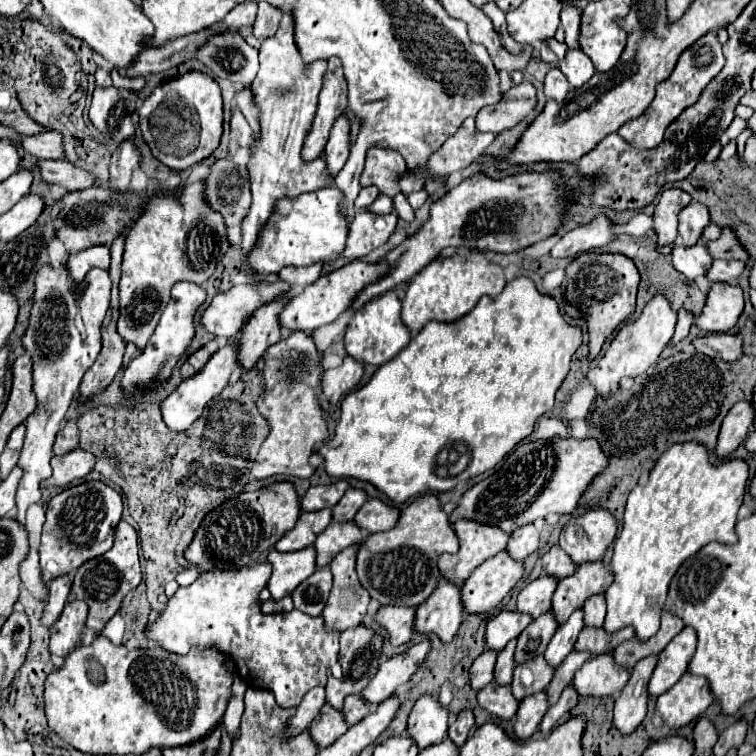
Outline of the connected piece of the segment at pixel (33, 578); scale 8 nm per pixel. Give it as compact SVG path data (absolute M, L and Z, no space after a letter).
M31 549L29 557L21 563L21 581L33 597L37 597L43 603L47 601L47 585L49 583L45 583L39 573L39 555L35 549Z

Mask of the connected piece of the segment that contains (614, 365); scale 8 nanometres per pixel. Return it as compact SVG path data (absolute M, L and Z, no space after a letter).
M655 295L647 303L647 307L643 309L643 313L637 321L623 325L619 329L619 333L615 335L615 339L611 341L605 355L597 361L595 367L591 367L587 371L587 379L597 389L597 395L605 397L605 395L615 393L619 387L619 381L623 377L643 375L651 365L655 365L663 347L671 341L671 337L675 333L675 321L677 321L677 313L669 307L667 299L663 295Z

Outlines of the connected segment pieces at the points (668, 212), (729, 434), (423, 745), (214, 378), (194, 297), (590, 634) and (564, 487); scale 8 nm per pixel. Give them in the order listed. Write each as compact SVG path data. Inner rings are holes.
M667 189L661 193L659 203L655 207L655 233L659 247L665 247L677 237L677 215L683 207L691 203L691 195L683 189Z
M735 403L727 417L723 419L717 445L715 445L715 455L719 461L725 461L731 457L731 453L745 441L749 429L755 419L755 409L751 403Z
M425 695L417 699L413 711L409 713L407 735L415 741L419 749L427 749L447 737L447 719L447 707Z
M233 337L225 347L221 347L217 353L211 355L211 361L207 361L207 365L201 369L201 373L195 373L195 377L181 381L177 385L177 389L163 401L163 419L169 429L173 429L173 431L189 429L189 425L197 417L201 417L205 405L223 391L231 373L235 371L235 349L237 347L239 347L239 341L237 341L237 337Z
M179 281L173 285L171 289L171 301L167 303L159 325L155 327L155 333L151 335L151 341L147 343L147 347L143 349L143 355L139 355L137 359L133 359L121 379L121 387L125 389L127 397L131 397L131 389L135 389L135 393L139 393L139 387L147 387L155 381L165 381L171 375L171 369L175 367L177 359L181 357L181 353L189 347L195 331L193 331L193 315L199 309L199 305L203 305L207 299L207 291L201 285L193 285L193 283L185 283Z
M585 627L579 633L579 639L575 643L575 651L589 651L591 655L603 655L615 651L623 641L629 641L633 637L633 629L621 629L613 635L605 633L603 629L589 629Z
M537 439L515 447L503 465L487 479L473 485L457 509L451 513L451 523L457 519L473 519L485 525L501 527L513 533L517 527L527 525L549 513L575 513L583 491L591 481L609 467L609 457L595 439Z

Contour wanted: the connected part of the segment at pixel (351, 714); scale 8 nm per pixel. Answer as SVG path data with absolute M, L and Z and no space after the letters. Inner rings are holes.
M351 695L345 699L343 705L343 715L347 719L349 725L355 725L357 721L361 721L367 713L371 713L371 709L375 709L371 703L363 703L363 697L359 695Z

